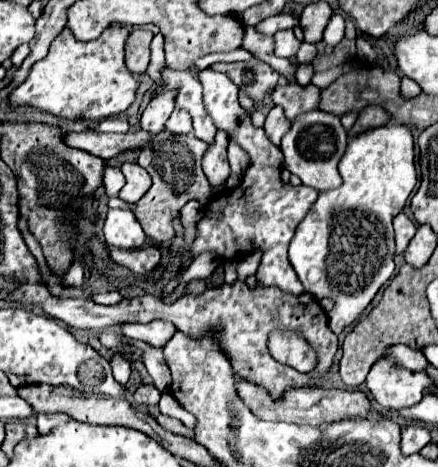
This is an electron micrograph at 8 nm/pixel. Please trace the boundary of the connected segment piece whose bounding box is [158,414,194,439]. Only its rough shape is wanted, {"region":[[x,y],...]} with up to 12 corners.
{"region":[[160,414],[158,423],[173,433],[194,438],[194,432],[178,419]]}

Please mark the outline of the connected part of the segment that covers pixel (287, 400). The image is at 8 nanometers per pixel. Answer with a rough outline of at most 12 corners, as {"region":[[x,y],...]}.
{"region":[[240,381],[264,421],[324,425],[368,415],[362,391],[294,389],[282,399]]}

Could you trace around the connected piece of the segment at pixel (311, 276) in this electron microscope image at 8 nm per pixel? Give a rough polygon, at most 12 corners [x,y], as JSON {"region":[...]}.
{"region":[[410,127],[352,135],[288,253],[336,335],[394,273]]}

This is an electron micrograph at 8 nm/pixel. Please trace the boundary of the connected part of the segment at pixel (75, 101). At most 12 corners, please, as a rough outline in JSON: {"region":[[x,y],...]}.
{"region":[[64,27],[12,91],[60,121],[134,103],[128,29],[88,43]]}

